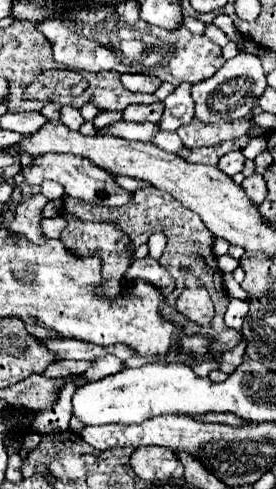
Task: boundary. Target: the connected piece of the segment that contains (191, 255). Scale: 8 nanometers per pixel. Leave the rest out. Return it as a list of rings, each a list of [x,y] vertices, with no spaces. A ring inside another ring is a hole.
[[[146,188],[146,190],[138,190],[134,192],[134,200],[128,206],[118,206],[118,208],[106,208],[106,206],[94,206],[94,204],[82,204],[82,200],[70,200],[70,196],[64,196],[64,210],[72,212],[74,216],[78,216],[80,220],[112,220],[116,222],[132,240],[134,246],[140,246],[142,242],[148,242],[148,236],[154,232],[162,232],[168,238],[168,246],[160,258],[160,264],[168,268],[168,272],[174,276],[176,280],[176,290],[184,288],[184,270],[190,272],[192,276],[196,276],[198,280],[202,280],[204,288],[210,292],[210,298],[216,306],[216,316],[210,324],[202,326],[204,334],[210,334],[214,338],[214,354],[222,354],[232,350],[234,346],[240,344],[242,334],[234,328],[228,328],[224,324],[224,312],[228,306],[228,294],[224,290],[222,284],[222,272],[216,264],[216,256],[212,252],[212,240],[214,236],[210,236],[210,230],[202,224],[202,220],[196,216],[196,212],[190,212],[188,208],[184,208],[176,198],[172,198],[168,192],[156,190],[156,188]]]

